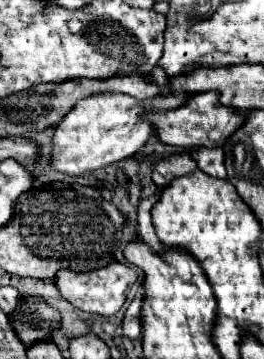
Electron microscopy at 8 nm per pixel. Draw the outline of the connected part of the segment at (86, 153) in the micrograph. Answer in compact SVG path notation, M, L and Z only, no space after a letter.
M123 93L91 95L91 99L83 99L83 103L77 103L55 127L49 165L59 173L83 175L103 169L115 161L127 159L153 135L151 125L141 119L141 115L145 111L169 111L179 107L183 101L185 95L161 95L149 101L139 101Z

